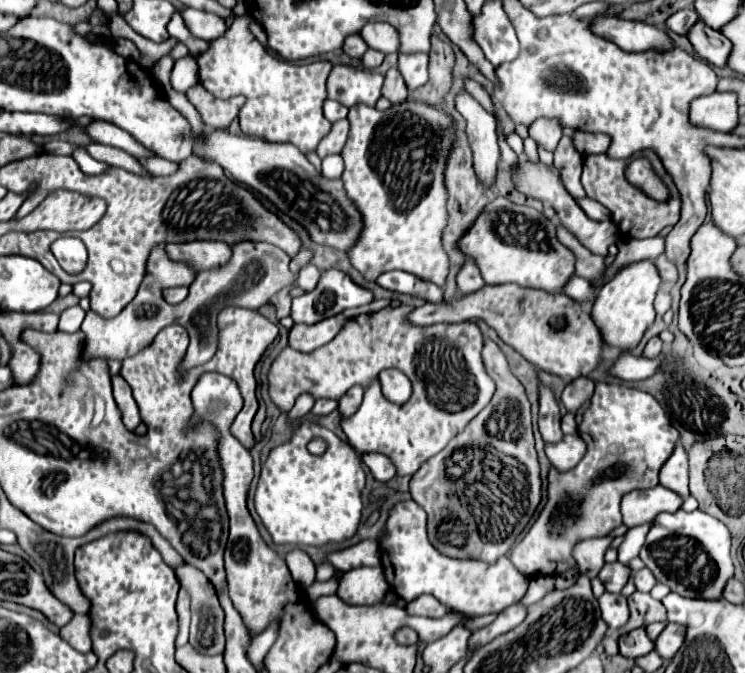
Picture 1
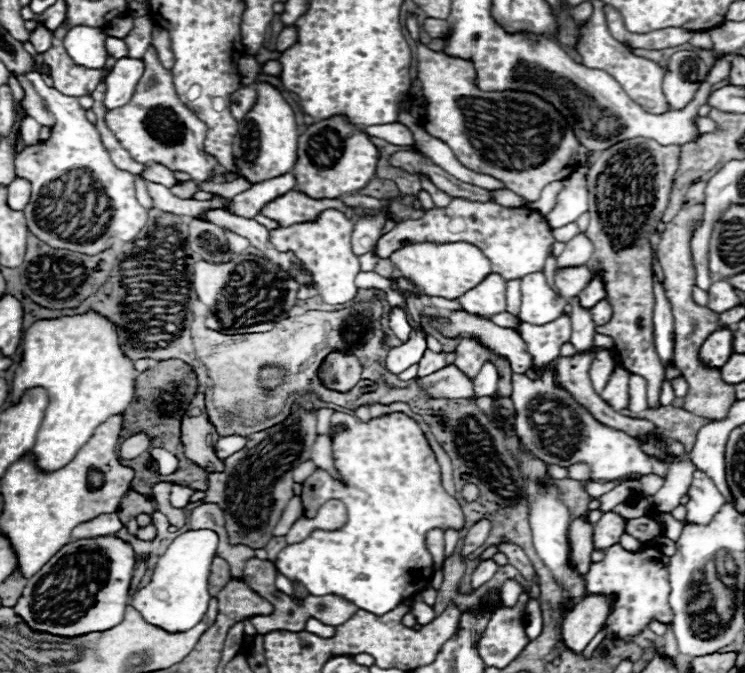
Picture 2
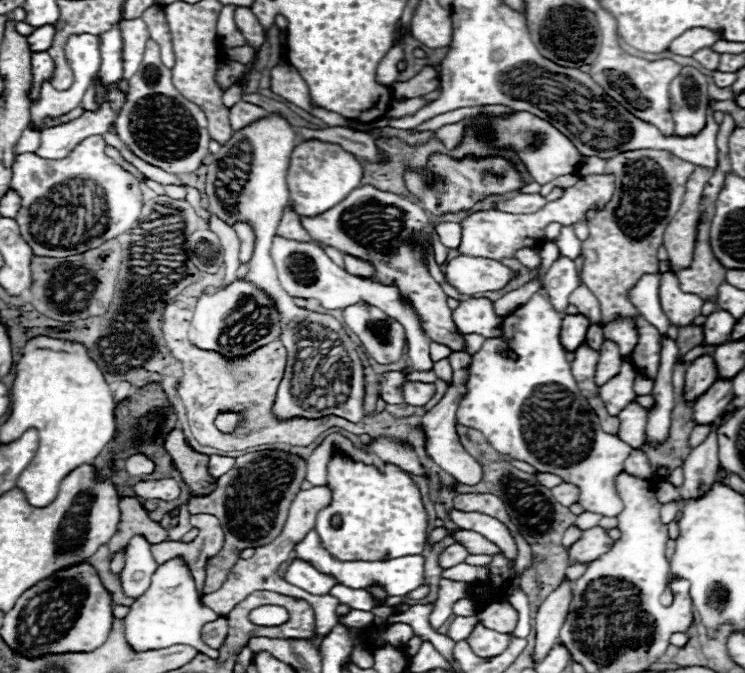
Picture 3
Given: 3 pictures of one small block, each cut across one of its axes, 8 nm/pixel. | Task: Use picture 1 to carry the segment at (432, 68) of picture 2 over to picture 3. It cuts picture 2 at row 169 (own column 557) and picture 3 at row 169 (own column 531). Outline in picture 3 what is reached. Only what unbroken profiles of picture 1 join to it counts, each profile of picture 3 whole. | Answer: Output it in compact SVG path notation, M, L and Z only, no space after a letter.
M516 112L508 118L496 118L494 128L496 128L496 142L494 142L496 148L514 150L518 154L518 158L524 162L524 166L528 168L528 174L532 176L534 182L548 184L558 176L576 172L580 152L550 122L538 118L530 112Z

